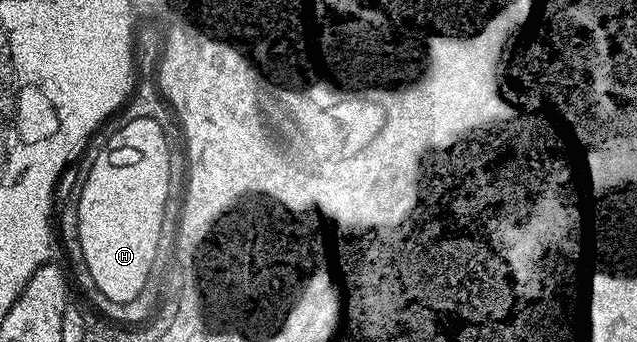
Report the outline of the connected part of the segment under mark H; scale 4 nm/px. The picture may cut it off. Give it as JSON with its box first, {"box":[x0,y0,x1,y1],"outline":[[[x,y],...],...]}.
{"box":[77,117,167,302],"outline":[[[137,117],[135,122],[130,122],[129,128],[125,128],[125,132],[121,132],[121,136],[117,136],[117,140],[113,140],[113,144],[109,144],[109,148],[105,148],[105,152],[101,152],[101,160],[97,160],[97,168],[93,168],[93,176],[89,176],[88,186],[83,185],[79,193],[77,237],[81,243],[80,259],[82,261],[85,260],[85,268],[89,271],[88,279],[111,302],[129,302],[131,298],[135,298],[140,290],[143,289],[148,271],[151,269],[151,262],[154,261],[155,256],[158,254],[153,248],[153,244],[157,244],[157,224],[161,224],[161,205],[167,195],[165,142],[161,137],[159,122],[150,122],[148,118]]]}

